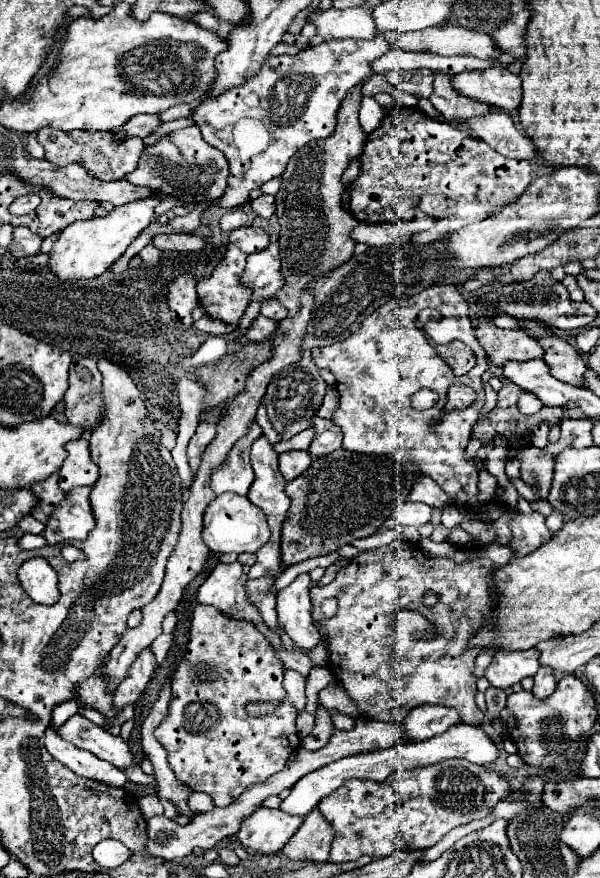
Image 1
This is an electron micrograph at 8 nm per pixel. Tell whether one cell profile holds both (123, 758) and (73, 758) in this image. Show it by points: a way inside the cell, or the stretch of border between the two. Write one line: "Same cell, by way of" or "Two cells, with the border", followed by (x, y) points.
Two cells, with the border (56, 727), (56, 732), (65, 741), (75, 745), (76, 748), (93, 753), (95, 757), (108, 761), (115, 765), (116, 768), (124, 770)

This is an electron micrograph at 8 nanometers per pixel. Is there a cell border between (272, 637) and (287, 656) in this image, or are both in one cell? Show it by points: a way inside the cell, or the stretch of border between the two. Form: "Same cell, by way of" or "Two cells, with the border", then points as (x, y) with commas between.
Two cells, with the border (272, 647), (277, 647), (277, 649), (284, 649)

